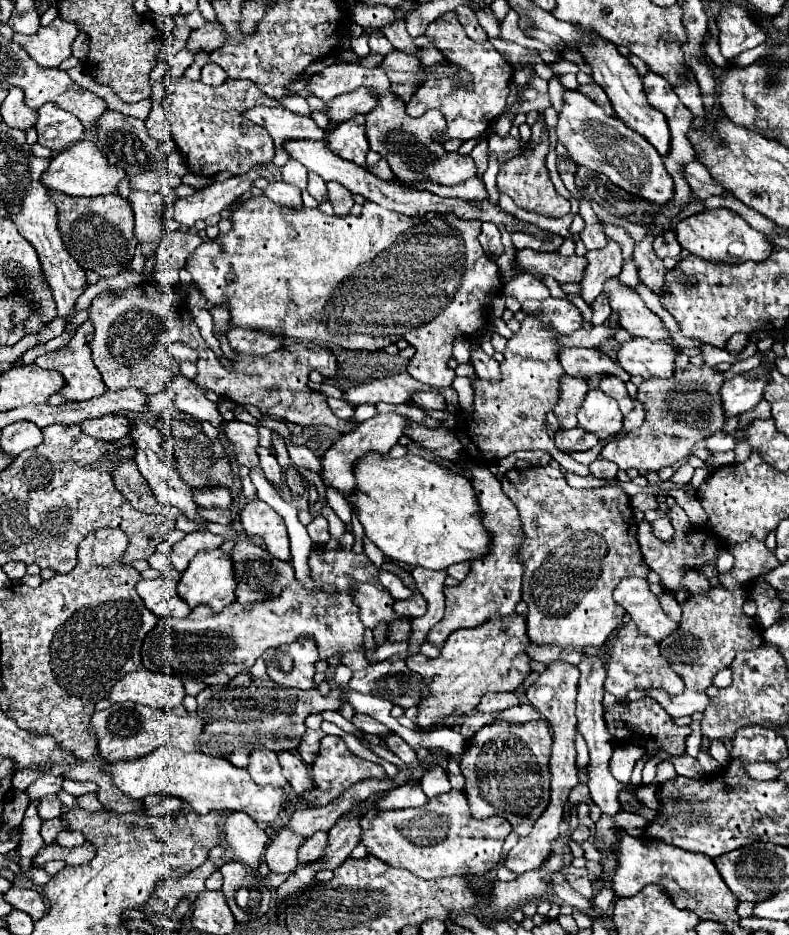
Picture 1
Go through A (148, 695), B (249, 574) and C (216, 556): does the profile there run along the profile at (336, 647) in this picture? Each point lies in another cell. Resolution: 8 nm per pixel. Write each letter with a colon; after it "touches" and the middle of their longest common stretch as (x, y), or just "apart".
A: touches (163, 672)
B: touches (265, 600)
C: touches (211, 608)

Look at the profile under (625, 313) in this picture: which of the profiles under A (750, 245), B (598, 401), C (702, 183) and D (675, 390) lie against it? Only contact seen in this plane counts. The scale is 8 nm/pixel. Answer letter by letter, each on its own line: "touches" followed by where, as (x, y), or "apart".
A: apart
B: apart
C: apart
D: apart

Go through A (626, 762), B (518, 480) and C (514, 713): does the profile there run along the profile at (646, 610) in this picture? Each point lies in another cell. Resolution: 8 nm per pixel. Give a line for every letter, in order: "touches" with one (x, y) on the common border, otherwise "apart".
A: apart
B: touches (616, 587)
C: apart

